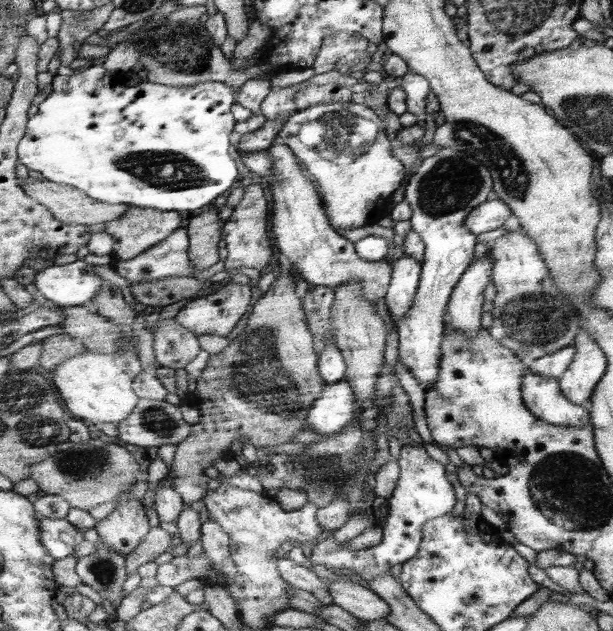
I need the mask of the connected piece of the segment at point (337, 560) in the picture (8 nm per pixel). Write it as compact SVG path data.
M403 444L397 463L400 475L395 490L386 498L387 519L385 523L374 524L381 527L381 542L368 548L351 549L349 542L339 543L331 535L313 546L310 556L313 564L325 565L326 573L333 572L334 569L352 570L361 580L369 582L380 573L390 571L393 565L404 564L418 555L427 521L447 515L458 500L453 493L453 485L445 479L443 465L433 461L423 448Z

